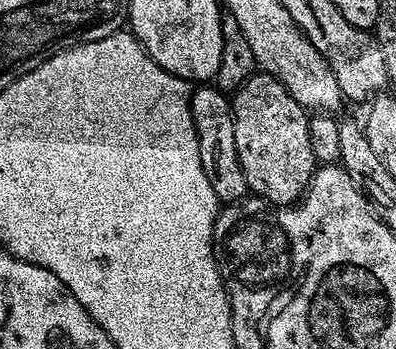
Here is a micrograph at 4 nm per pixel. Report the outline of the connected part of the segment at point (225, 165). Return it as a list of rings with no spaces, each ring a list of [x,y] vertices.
[[[200,86],[192,93],[192,117],[194,130],[198,134],[198,154],[202,154],[202,170],[214,189],[221,205],[237,203],[249,195],[246,174],[242,174],[242,162],[238,162],[238,146],[234,146],[234,114],[231,99],[215,86]]]

